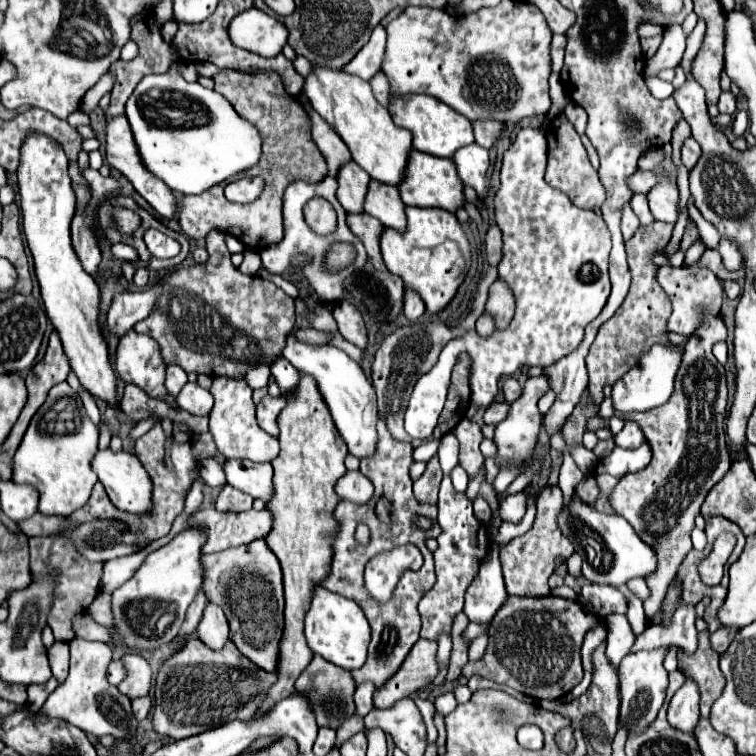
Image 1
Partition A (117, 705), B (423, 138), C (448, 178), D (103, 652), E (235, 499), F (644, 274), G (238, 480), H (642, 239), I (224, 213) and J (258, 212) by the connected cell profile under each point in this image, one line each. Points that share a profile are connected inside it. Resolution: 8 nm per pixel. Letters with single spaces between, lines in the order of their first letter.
A D
B
C
E
F H
G
I J

